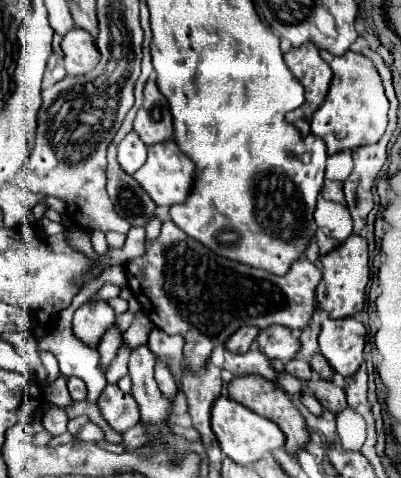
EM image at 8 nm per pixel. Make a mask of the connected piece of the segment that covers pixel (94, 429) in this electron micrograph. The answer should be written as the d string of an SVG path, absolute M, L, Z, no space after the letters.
M88 422L82 430L80 430L80 440L86 440L86 442L100 442L104 438L104 432L96 426L96 424L92 424L92 422Z

